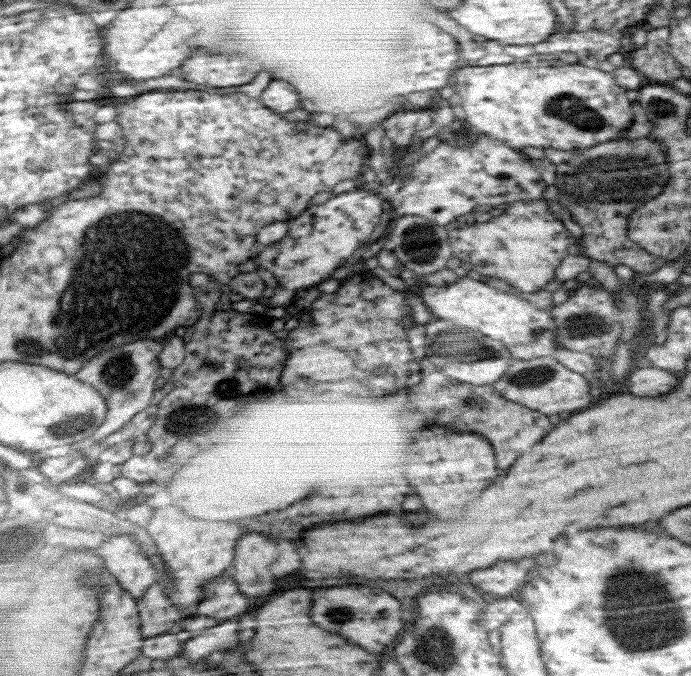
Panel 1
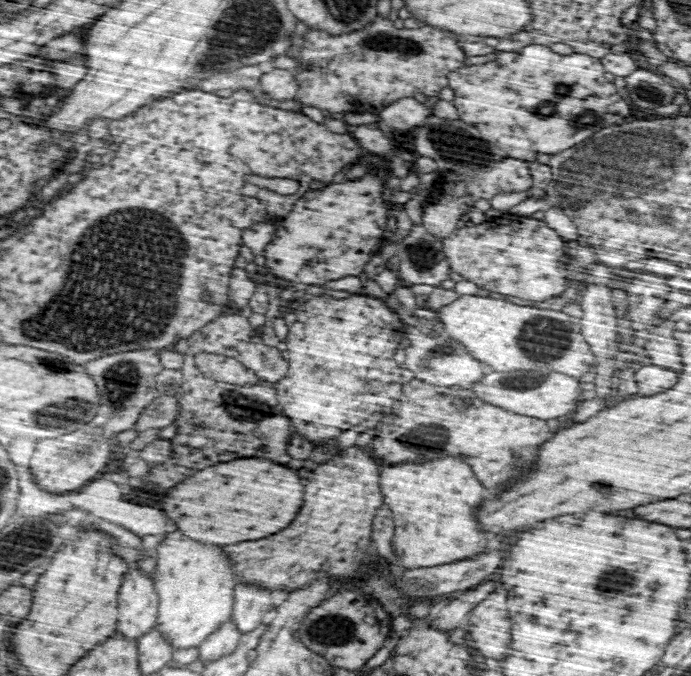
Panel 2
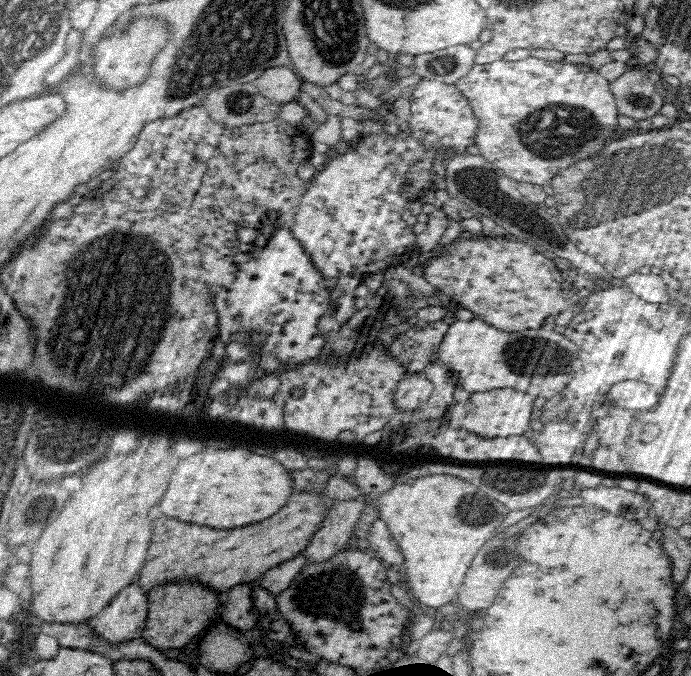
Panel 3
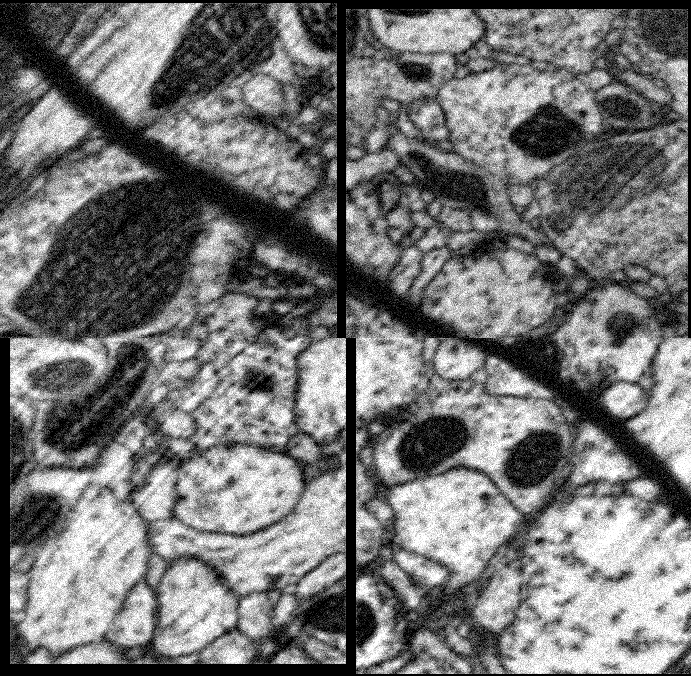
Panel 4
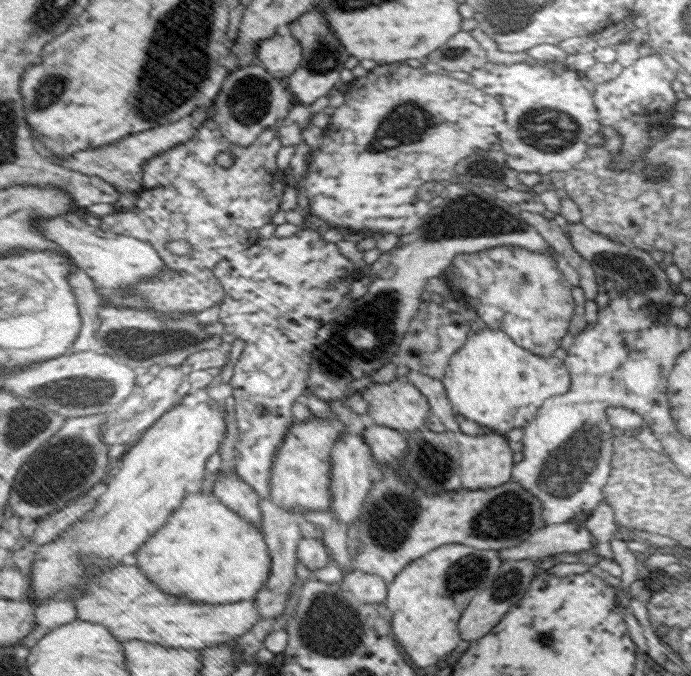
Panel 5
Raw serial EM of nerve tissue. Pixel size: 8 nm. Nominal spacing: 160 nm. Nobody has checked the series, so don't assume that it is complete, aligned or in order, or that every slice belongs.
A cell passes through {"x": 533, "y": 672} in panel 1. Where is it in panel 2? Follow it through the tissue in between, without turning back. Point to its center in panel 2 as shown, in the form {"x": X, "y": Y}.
{"x": 489, "y": 627}

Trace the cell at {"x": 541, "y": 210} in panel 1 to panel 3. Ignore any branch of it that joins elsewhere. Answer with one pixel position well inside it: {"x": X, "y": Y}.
{"x": 507, "y": 283}

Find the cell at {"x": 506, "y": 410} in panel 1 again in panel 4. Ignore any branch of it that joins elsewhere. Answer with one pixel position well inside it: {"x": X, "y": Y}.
{"x": 449, "y": 426}

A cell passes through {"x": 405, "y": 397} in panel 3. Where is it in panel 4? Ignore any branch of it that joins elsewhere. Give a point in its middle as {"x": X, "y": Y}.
{"x": 455, "y": 358}

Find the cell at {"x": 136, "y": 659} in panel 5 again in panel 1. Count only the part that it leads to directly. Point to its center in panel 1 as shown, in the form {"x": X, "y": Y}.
{"x": 195, "y": 551}

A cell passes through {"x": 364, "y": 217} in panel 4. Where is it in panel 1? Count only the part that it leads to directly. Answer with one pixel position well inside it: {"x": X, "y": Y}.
{"x": 319, "y": 243}

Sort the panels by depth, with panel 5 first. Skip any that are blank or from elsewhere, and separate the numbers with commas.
5, 3, 4, 2, 1

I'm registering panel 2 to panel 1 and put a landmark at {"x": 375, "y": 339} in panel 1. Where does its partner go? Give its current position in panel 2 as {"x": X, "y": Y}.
{"x": 370, "y": 346}

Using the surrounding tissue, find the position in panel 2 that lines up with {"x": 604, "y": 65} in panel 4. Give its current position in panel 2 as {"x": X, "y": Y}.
{"x": 625, "y": 46}

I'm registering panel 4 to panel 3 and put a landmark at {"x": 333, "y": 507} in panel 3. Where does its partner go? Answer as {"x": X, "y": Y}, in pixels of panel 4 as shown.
{"x": 340, "y": 518}

